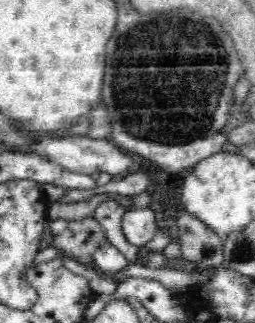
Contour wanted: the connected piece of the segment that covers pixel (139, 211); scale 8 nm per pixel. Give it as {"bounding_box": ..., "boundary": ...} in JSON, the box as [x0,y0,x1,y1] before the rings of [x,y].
{"bounding_box":[122,207,161,246],"boundary":[[[155,207],[129,209],[122,218],[122,232],[132,246],[144,246],[150,242],[161,224]]]}

